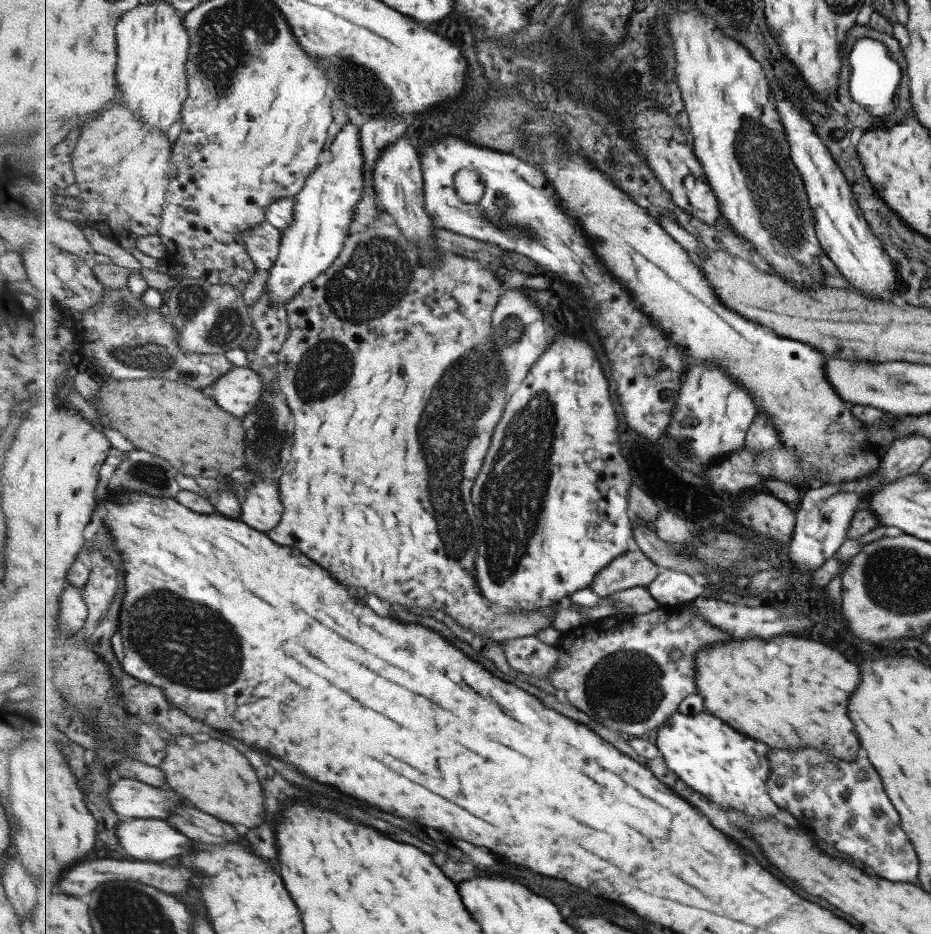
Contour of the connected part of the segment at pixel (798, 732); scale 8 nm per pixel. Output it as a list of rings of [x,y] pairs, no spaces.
[[[773,636],[769,640],[729,639],[715,646],[708,646],[697,653],[697,688],[705,698],[705,708],[713,716],[734,726],[739,731],[763,740],[776,749],[807,747],[825,748],[839,758],[853,758],[857,752],[857,738],[853,726],[845,714],[847,696],[855,690],[859,674],[855,664],[847,662],[839,652],[805,638]]]

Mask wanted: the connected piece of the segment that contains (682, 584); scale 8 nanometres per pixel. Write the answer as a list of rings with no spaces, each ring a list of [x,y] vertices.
[[[661,569],[661,572],[656,577],[655,582],[649,584],[647,588],[657,602],[669,606],[679,606],[687,601],[695,599],[695,597],[698,597],[701,594],[708,592],[705,585],[697,583],[691,575],[669,569]]]

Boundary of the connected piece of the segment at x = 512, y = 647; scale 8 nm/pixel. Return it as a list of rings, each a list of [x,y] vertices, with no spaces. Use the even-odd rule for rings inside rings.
[[[537,636],[507,639],[503,648],[511,666],[519,672],[540,678],[549,677],[559,663],[559,652],[553,645],[541,642]]]

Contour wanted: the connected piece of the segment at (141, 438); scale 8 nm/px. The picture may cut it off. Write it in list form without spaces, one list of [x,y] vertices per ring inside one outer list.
[[[108,377],[99,384],[101,414],[109,420],[112,429],[133,442],[137,449],[147,448],[149,452],[171,460],[171,464],[187,476],[221,478],[230,476],[237,468],[247,468],[247,430],[243,430],[239,418],[221,410],[219,404],[207,398],[201,390],[161,378],[119,382]]]

